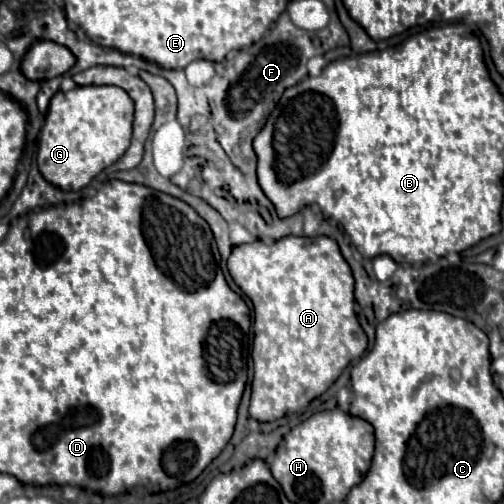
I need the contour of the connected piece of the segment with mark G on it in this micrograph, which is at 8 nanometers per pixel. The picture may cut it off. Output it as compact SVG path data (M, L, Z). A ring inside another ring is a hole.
M79 86L69 92L57 92L49 102L49 112L39 138L37 164L45 180L63 190L81 190L87 186L101 170L117 162L129 148L133 110L135 106L131 96L119 86Z

